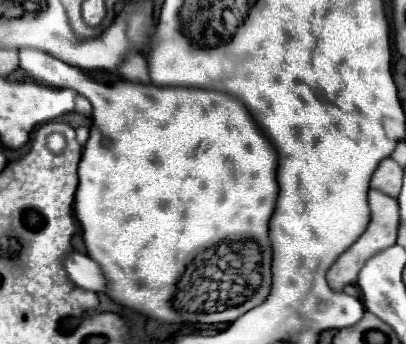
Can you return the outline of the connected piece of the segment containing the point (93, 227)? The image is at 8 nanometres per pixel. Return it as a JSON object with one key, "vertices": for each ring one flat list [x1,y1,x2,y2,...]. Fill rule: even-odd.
{"vertices":[[21,50,19,60,19,66,33,80,53,88,73,88,93,104,93,124,79,162,75,214,83,224,83,238,89,256,101,266,107,278,107,296,111,300,161,322,217,324,237,320,269,296,269,218,279,192,277,152,235,96,217,90,157,88,153,84,133,84,125,80,101,84,41,50],[225,238,253,238,261,244,263,280,255,294,239,306,225,308,223,312,189,310,187,302,181,304,181,292,177,292,177,282,187,266,187,256,199,248,211,248]]}

